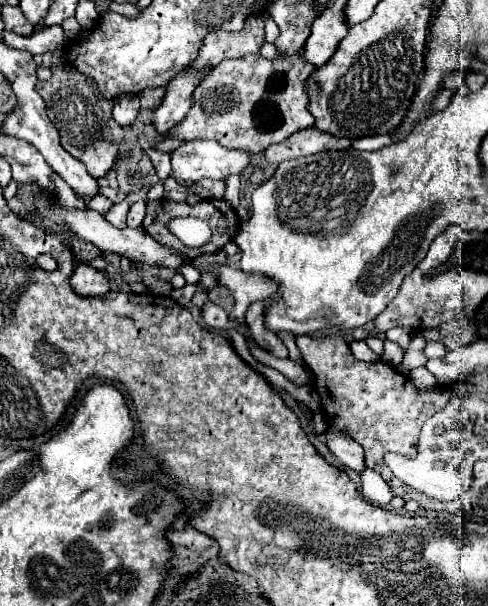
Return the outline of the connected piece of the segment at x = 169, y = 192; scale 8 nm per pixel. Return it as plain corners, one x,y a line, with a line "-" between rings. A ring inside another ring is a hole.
169,177
164,182
164,197
169,200
182,202
192,194
194,185
191,187
180,185
173,177

